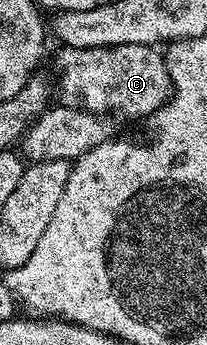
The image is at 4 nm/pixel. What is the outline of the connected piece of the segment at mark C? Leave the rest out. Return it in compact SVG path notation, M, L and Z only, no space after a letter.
M114 45L113 47L93 47L92 49L68 49L60 48L60 53L55 57L55 65L59 68L59 89L57 85L57 93L61 96L62 104L73 107L74 109L84 109L90 113L100 115L112 115L111 113L124 113L127 117L147 117L158 114L159 110L167 104L172 98L171 80L169 79L169 71L166 70L164 54L160 52L154 45Z

